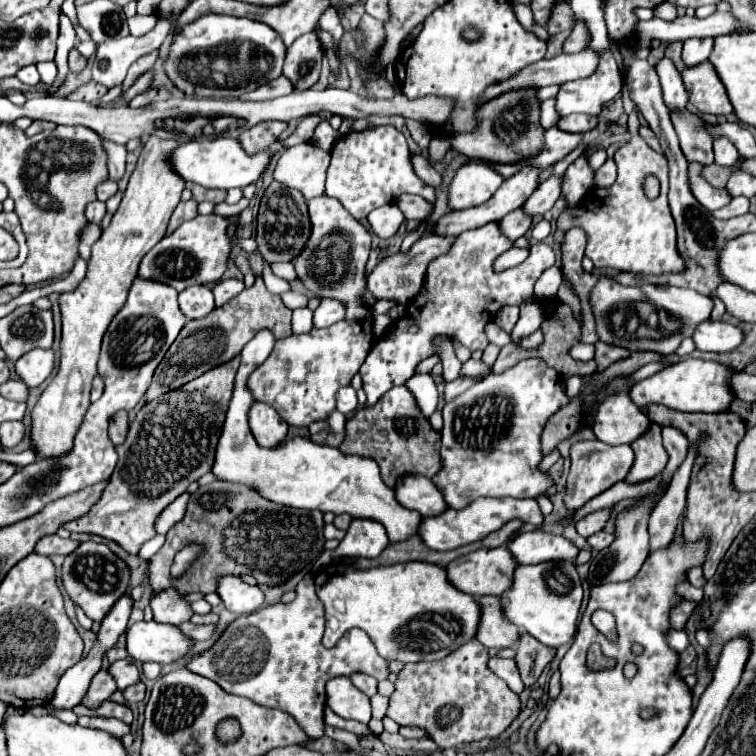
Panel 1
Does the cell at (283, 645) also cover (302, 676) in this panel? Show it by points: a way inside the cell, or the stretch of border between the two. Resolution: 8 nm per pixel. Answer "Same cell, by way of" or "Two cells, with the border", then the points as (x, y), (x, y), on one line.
Same cell, by way of (304, 646), (309, 670)

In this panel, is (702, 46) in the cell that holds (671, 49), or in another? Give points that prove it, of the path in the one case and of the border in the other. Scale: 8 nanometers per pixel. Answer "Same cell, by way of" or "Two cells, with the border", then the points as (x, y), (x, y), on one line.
Two cells, with the border (683, 43), (682, 60), (684, 61), (684, 64), (687, 67)

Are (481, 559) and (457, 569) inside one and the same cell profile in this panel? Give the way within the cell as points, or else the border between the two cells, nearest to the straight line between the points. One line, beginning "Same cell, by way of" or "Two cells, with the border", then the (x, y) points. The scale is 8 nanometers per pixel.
Same cell, by way of (477, 571)

